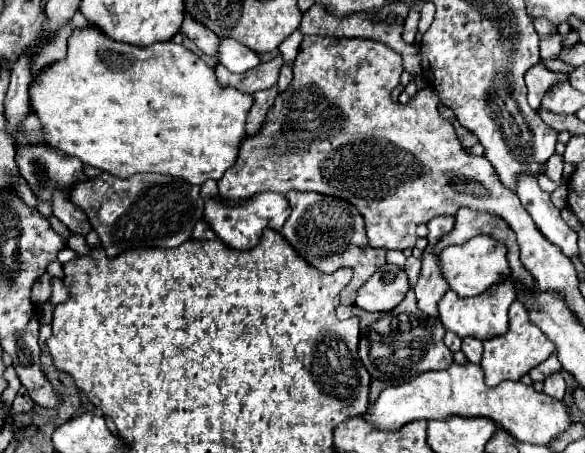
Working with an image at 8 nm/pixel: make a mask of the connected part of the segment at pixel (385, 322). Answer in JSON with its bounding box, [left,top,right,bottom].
[338,290,454,384]

